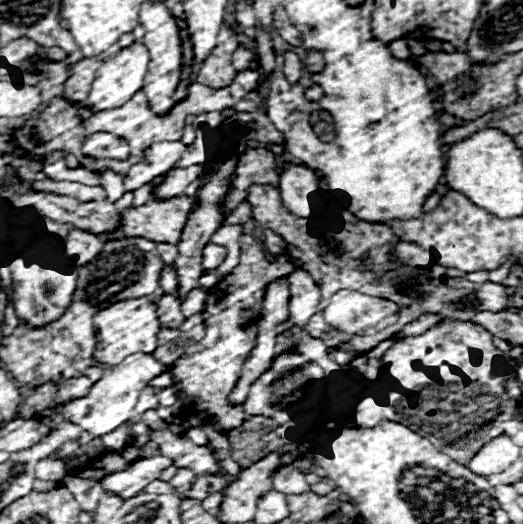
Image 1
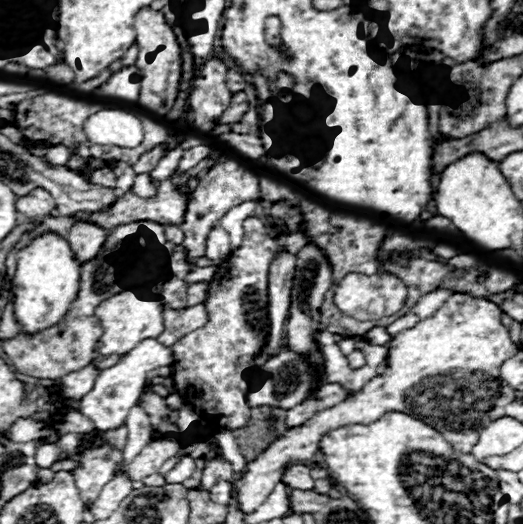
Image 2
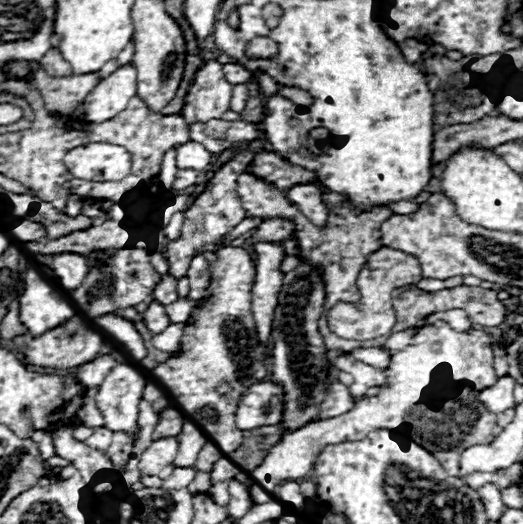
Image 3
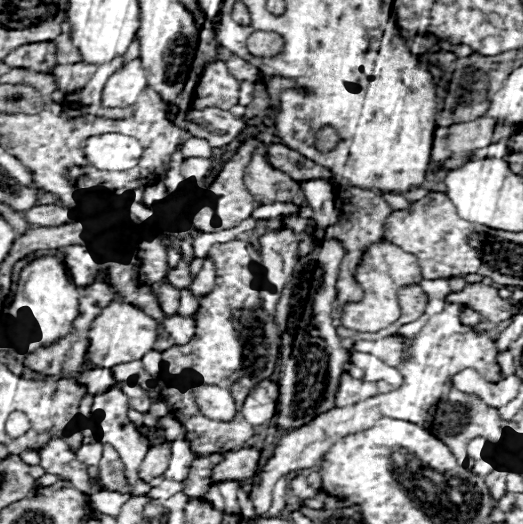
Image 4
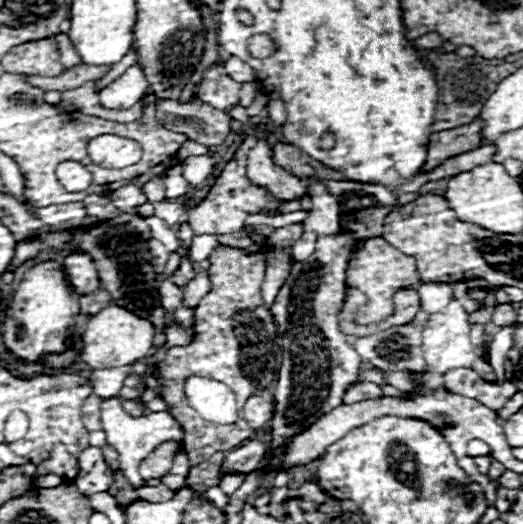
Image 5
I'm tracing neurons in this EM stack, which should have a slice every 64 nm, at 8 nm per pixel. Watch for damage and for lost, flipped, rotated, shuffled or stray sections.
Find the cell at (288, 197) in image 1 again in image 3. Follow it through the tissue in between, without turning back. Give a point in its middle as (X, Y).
(308, 198)

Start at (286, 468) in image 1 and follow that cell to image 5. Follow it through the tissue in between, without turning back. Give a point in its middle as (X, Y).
(310, 492)

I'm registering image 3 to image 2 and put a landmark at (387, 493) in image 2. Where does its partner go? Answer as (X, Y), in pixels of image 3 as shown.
(375, 511)

